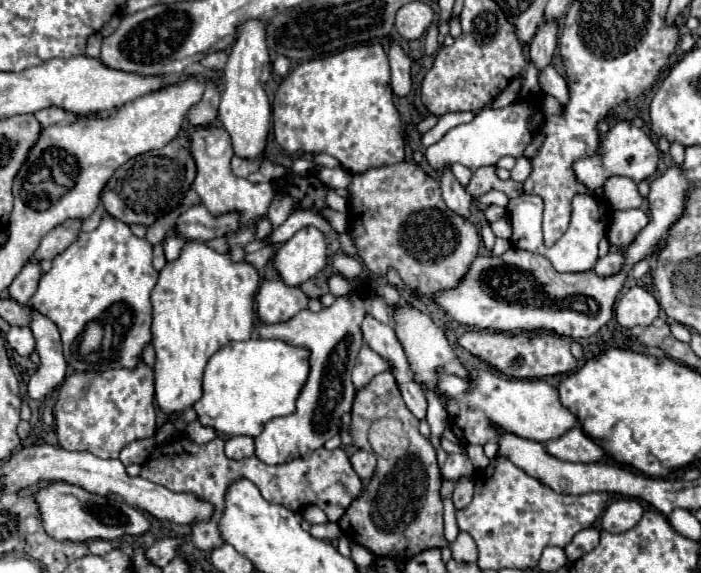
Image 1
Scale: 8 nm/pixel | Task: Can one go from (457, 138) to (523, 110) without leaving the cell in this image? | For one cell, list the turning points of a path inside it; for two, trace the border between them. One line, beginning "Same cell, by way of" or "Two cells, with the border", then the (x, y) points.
Same cell, by way of (514, 129)

